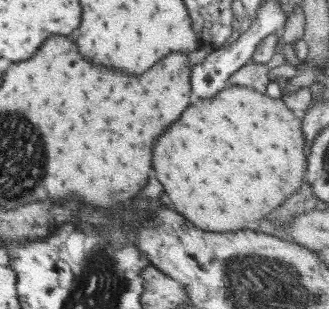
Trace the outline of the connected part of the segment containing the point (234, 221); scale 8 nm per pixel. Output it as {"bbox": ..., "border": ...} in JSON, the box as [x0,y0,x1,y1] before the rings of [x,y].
{"bbox":[152,85,307,232],"border":[[[227,85],[215,93],[212,98],[204,98],[194,102],[190,108],[186,108],[182,112],[182,116],[170,124],[162,136],[156,140],[156,144],[152,146],[152,168],[154,168],[154,176],[156,180],[164,186],[164,194],[168,196],[168,200],[174,204],[172,208],[182,214],[186,220],[190,220],[194,226],[202,228],[206,232],[234,232],[244,228],[248,222],[258,220],[260,216],[272,212],[278,204],[282,204],[288,196],[292,196],[294,192],[298,192],[300,184],[302,184],[302,176],[304,176],[304,168],[307,163],[307,149],[305,148],[305,139],[301,132],[301,114],[294,113],[288,109],[282,99],[268,98],[265,93],[260,93],[253,88],[245,86]]]}

